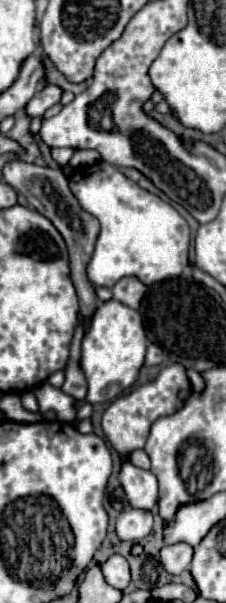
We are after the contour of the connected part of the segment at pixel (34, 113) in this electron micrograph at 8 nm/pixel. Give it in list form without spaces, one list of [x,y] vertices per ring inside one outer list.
[[[49,85],[49,87],[45,87],[43,91],[35,93],[35,97],[33,97],[33,99],[27,103],[27,107],[25,107],[27,117],[29,117],[29,119],[35,119],[35,117],[43,115],[49,107],[53,107],[55,103],[59,103],[61,93],[63,93],[63,91],[61,91],[59,87],[55,87],[55,85]]]

